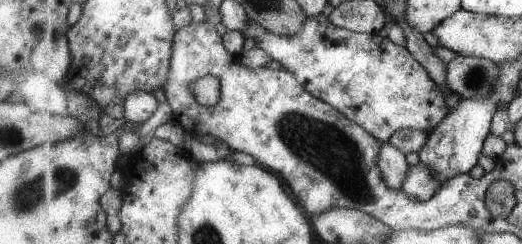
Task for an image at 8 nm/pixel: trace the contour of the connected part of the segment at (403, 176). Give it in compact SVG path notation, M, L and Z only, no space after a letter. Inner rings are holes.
M386 142L381 148L378 162L388 186L404 191L403 186L411 169L410 162L406 163L406 153L392 143Z

